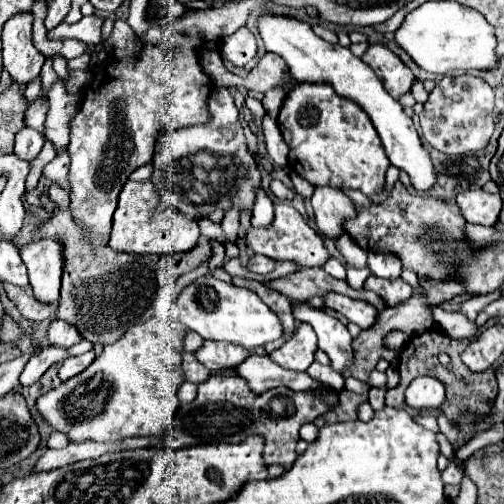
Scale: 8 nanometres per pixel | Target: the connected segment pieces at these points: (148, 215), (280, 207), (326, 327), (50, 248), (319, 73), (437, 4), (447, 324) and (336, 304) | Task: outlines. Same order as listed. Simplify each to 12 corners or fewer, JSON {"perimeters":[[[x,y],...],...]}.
{"perimeters":[[[127,181],[108,245],[119,253],[175,253],[197,245],[181,211],[155,215],[151,181]],[[287,203],[265,229],[249,227],[255,253],[323,267],[323,239]],[[307,303],[293,315],[309,323],[331,367],[347,371],[353,361],[353,337],[347,327]],[[39,239],[19,249],[41,303],[59,301],[61,243]],[[263,13],[265,49],[327,83],[375,125],[417,191],[435,183],[411,117],[371,67],[307,23]],[[431,1],[395,43],[427,73],[493,69],[479,11]],[[435,307],[433,319],[453,339],[477,335],[477,325],[459,311]],[[327,291],[323,301],[351,323],[367,329],[377,309],[361,299]]]}

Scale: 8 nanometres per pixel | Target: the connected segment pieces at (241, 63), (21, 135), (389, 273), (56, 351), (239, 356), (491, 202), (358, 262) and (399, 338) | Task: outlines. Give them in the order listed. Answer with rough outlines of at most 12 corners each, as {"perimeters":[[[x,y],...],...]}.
{"perimeters":[[[241,27],[219,43],[233,67],[257,55],[257,39]],[[31,127],[15,137],[15,155],[33,161],[43,147],[43,137]],[[369,253],[371,273],[399,279],[401,263],[395,255]],[[55,345],[27,361],[19,387],[37,383],[51,365],[63,361],[67,351]],[[223,341],[193,353],[211,371],[235,369],[251,353]],[[483,189],[455,197],[467,223],[495,225],[501,197]],[[347,233],[337,249],[353,267],[367,267],[363,251]],[[395,330],[386,337],[385,345],[402,351],[409,343],[406,333]]]}

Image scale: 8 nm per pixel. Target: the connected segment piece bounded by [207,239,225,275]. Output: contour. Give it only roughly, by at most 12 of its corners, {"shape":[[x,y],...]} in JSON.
{"shape":[[211,239],[213,257],[209,261],[209,273],[223,261],[225,247],[217,239]]}

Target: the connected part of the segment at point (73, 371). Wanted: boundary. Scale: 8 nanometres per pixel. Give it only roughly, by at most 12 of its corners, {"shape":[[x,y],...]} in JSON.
{"shape":[[93,351],[67,357],[59,367],[59,379],[85,371],[95,359]]}

